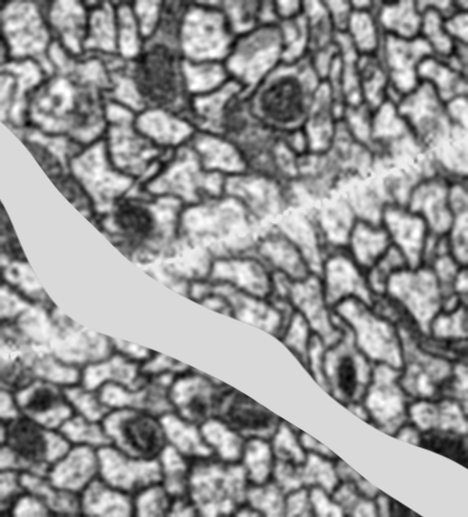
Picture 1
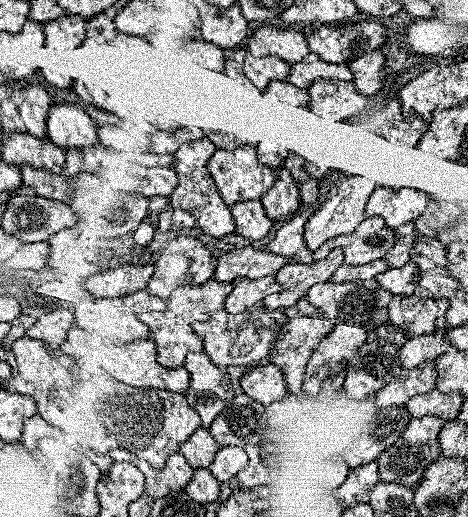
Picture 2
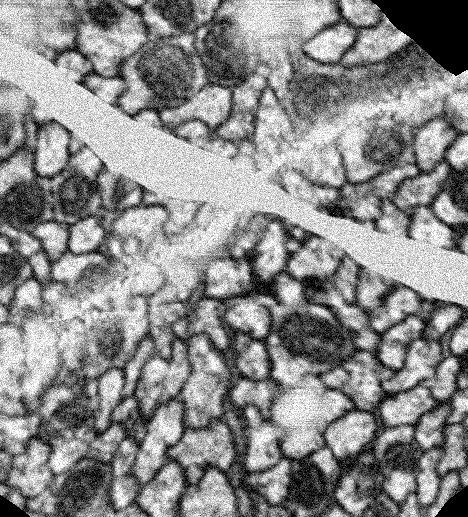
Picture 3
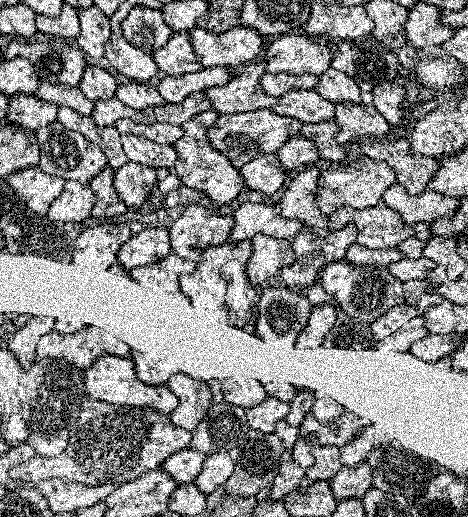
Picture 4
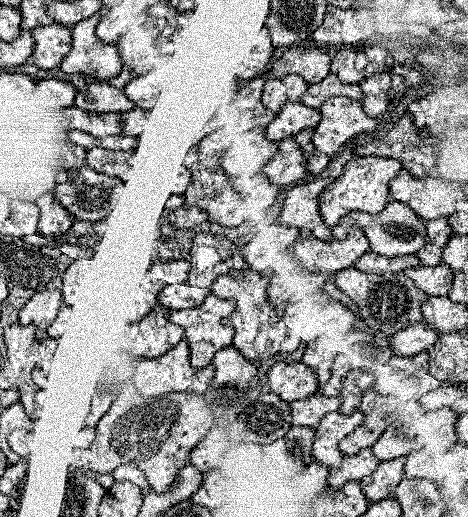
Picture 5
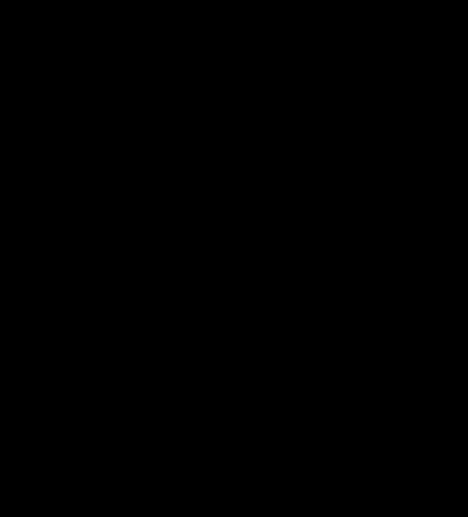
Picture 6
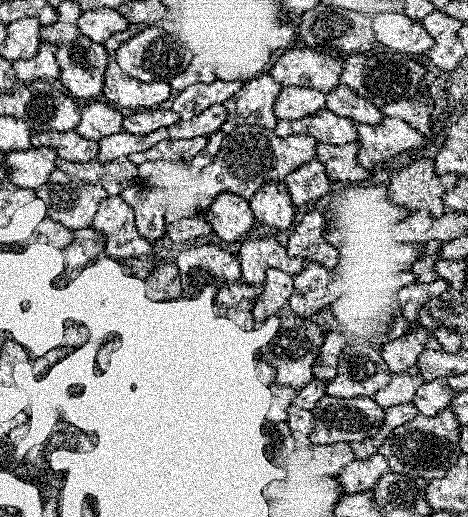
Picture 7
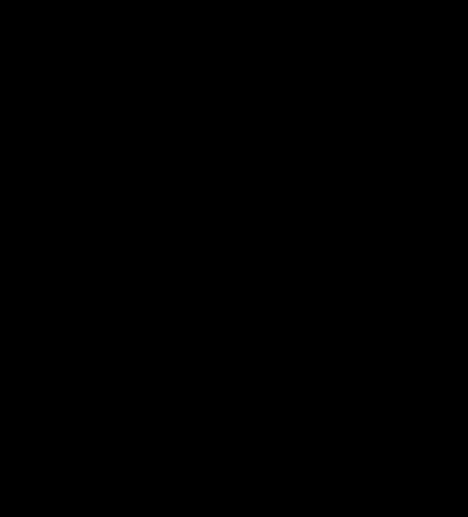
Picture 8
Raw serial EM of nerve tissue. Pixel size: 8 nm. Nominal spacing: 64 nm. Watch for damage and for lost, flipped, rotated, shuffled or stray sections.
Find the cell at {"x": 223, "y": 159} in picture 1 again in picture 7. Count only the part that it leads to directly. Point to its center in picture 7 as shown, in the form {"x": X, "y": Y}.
{"x": 163, "y": 283}

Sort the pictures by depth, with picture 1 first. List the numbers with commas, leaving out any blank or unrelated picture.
1, 5, 2, 4, 3, 7

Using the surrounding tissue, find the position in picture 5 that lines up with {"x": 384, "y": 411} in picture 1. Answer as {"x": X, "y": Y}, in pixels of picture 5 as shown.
{"x": 442, "y": 200}

